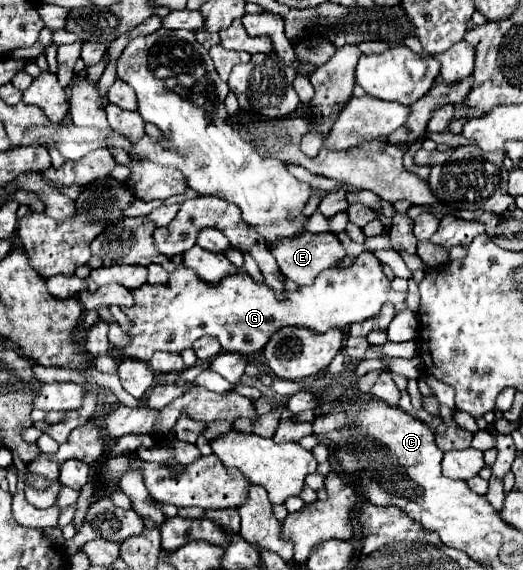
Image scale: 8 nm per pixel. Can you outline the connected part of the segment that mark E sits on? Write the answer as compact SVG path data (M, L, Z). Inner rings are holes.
M309 231L299 233L297 237L279 239L273 245L269 245L269 251L277 259L277 265L279 265L281 273L285 277L289 277L291 281L295 281L297 285L309 285L309 283L313 283L313 279L317 277L317 273L321 273L323 269L327 269L329 265L333 265L337 259L345 257L343 247L341 247L339 239L333 237L333 233L309 233Z

